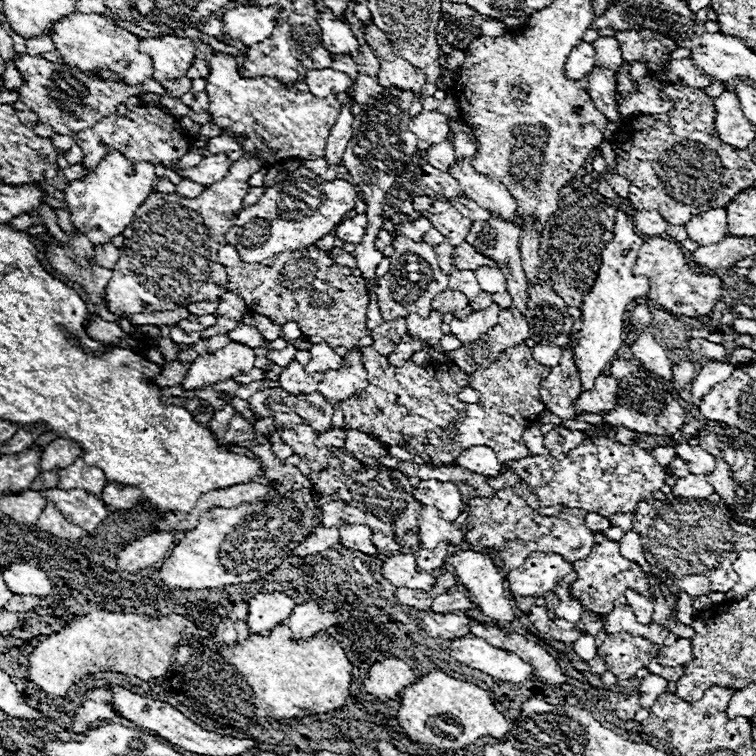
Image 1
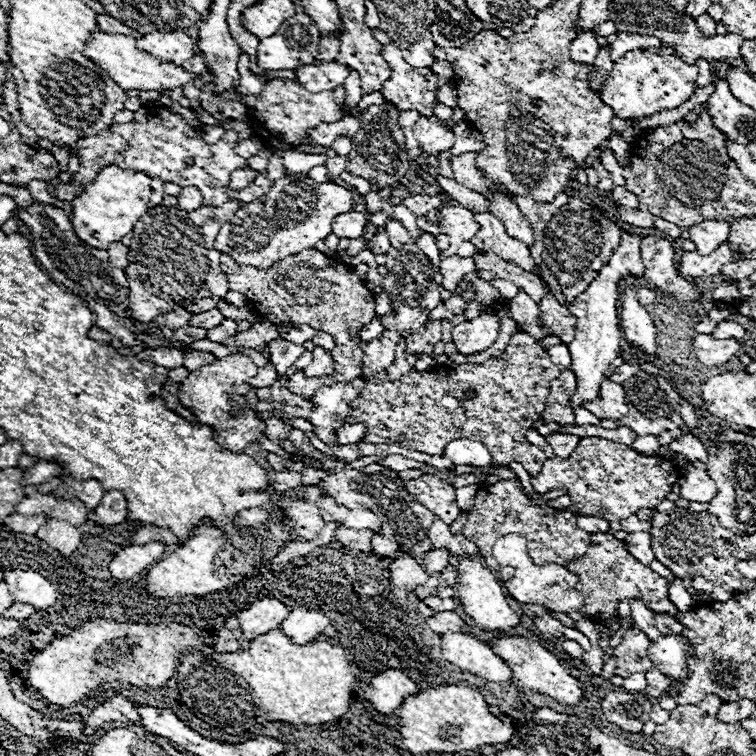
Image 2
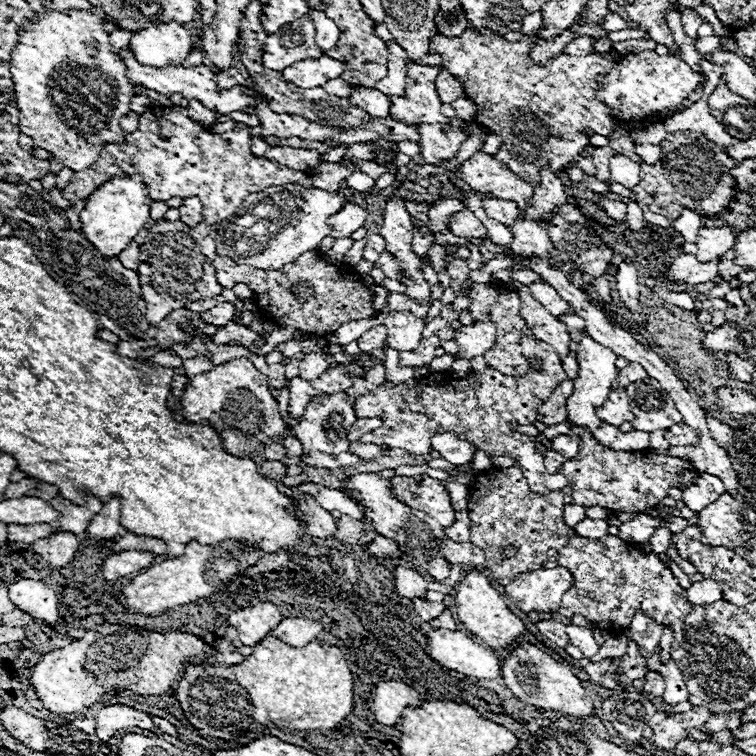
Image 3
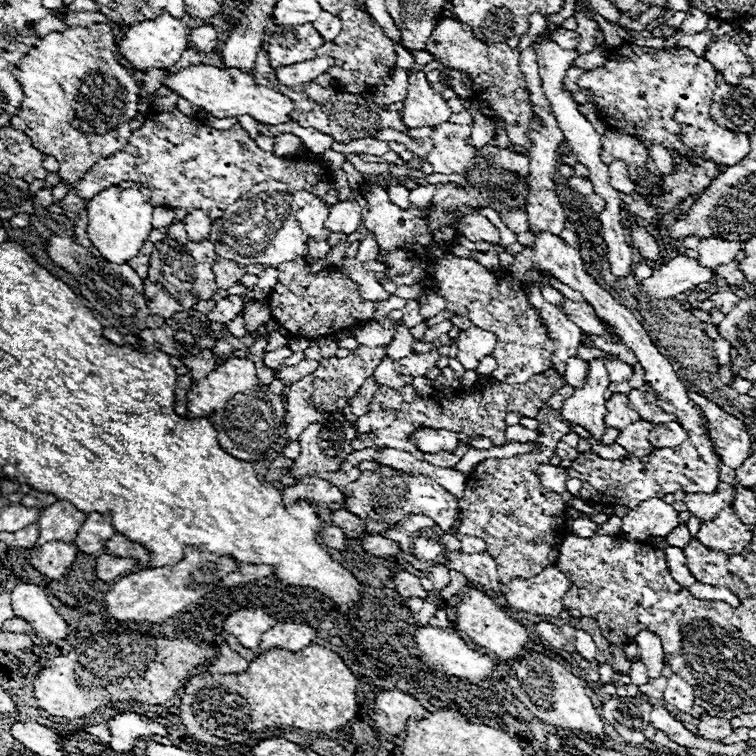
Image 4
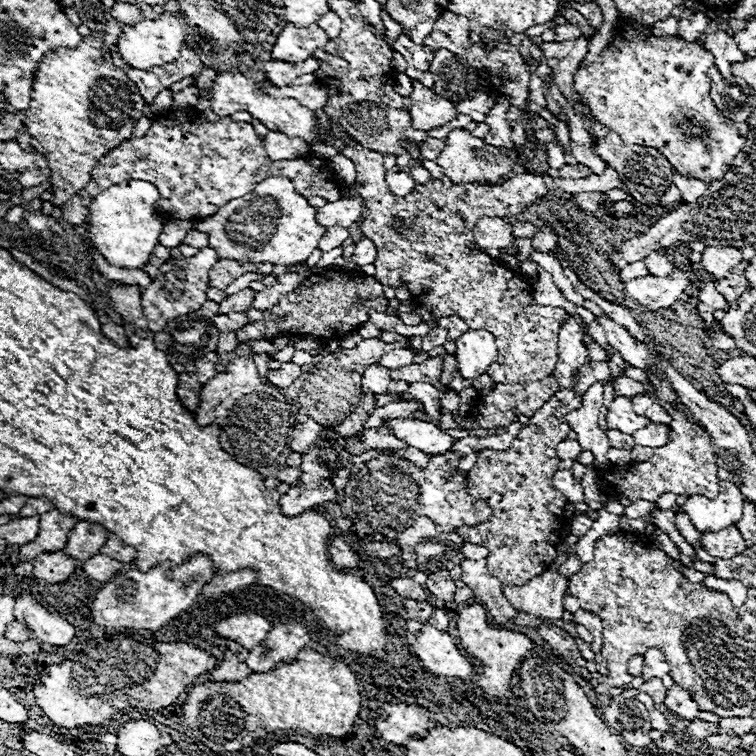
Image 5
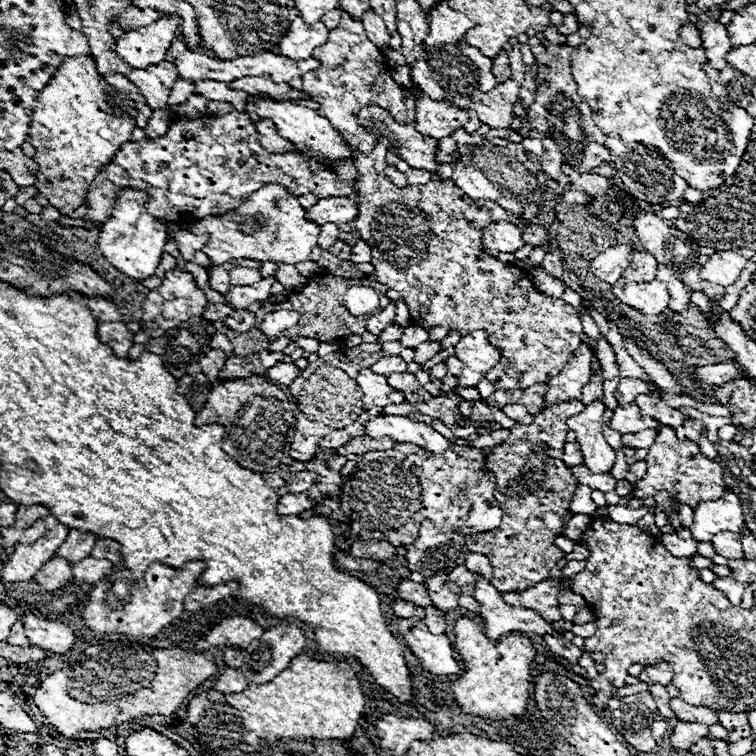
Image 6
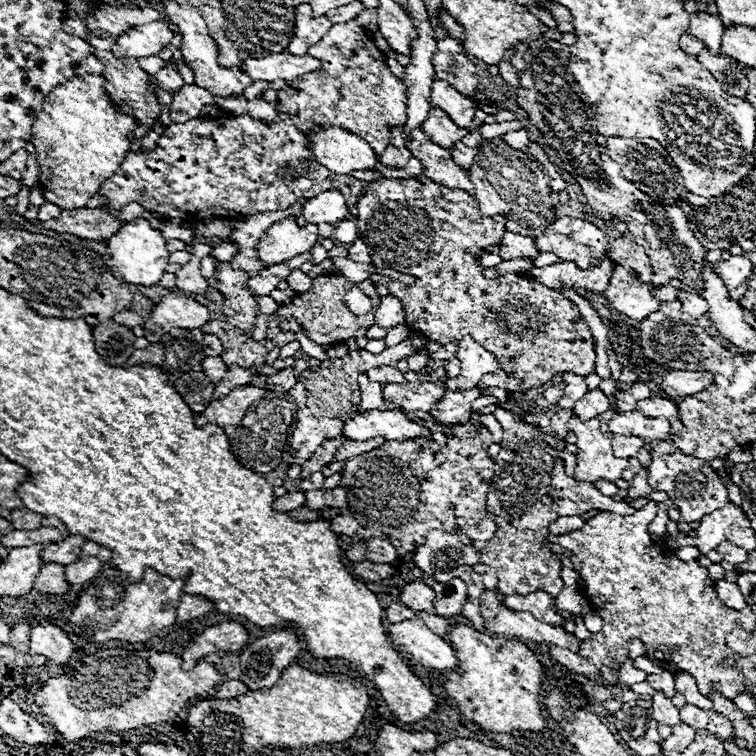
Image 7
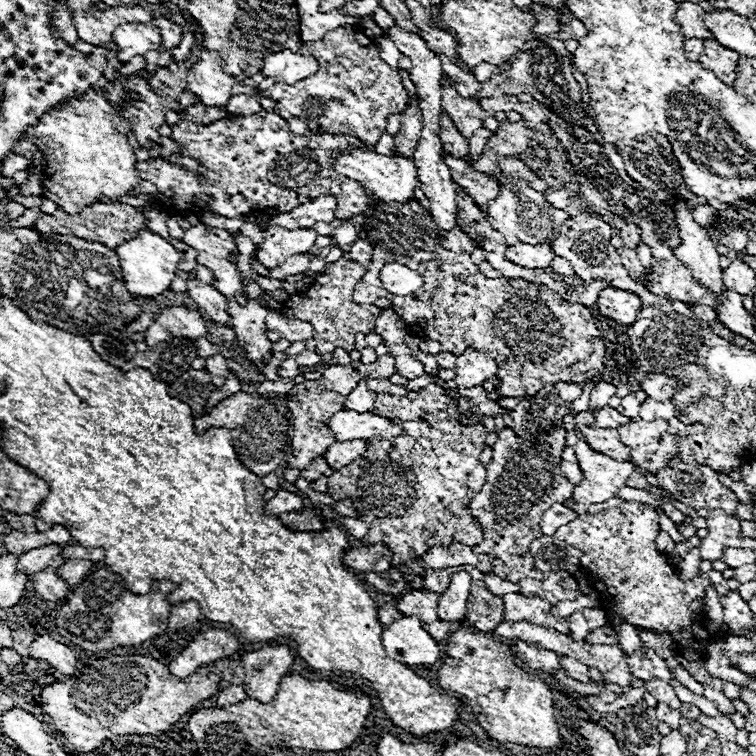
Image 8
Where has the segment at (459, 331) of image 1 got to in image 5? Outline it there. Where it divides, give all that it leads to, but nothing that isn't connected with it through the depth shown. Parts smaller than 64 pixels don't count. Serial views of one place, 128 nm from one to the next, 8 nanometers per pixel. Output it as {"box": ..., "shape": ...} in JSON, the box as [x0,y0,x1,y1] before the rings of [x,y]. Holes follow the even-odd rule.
{"box":[456,330,498,380],"shape":[[[468,330],[456,338],[456,360],[462,378],[474,380],[486,374],[488,366],[496,362],[498,348],[488,330]]]}

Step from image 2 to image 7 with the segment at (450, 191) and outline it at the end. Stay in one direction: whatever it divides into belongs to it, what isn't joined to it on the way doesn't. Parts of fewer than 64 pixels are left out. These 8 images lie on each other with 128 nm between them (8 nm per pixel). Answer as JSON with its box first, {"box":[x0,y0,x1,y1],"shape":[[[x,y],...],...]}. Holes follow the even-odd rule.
{"box":[534,218,607,269],"shape":[[[558,218],[546,226],[544,234],[534,238],[538,250],[554,252],[560,260],[575,262],[581,269],[596,266],[607,253],[602,230],[580,218]]]}

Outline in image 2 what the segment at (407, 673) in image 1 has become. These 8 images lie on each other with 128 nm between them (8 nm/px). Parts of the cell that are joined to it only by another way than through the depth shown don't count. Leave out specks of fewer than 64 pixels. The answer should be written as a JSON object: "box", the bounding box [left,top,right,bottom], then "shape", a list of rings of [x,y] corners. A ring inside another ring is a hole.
{"box":[366,670,418,714],"shape":[[[386,670],[366,686],[366,700],[382,714],[394,714],[408,694],[416,694],[418,686],[400,670]]]}

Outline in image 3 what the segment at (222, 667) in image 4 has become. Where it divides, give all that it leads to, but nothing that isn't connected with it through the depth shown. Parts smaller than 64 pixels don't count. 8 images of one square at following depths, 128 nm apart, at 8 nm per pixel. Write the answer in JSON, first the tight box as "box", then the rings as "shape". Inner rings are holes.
{"box":[216,638,244,664],"shape":[[[220,638],[216,650],[218,650],[220,664],[240,664],[240,660],[244,660],[244,656],[238,654],[238,650],[232,646],[232,642],[228,638]]]}

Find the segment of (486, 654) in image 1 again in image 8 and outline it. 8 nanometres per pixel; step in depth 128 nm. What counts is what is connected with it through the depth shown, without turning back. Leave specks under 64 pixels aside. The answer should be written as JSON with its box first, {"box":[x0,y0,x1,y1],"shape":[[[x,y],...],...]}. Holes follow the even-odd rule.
{"box":[382,616,442,666],"shape":[[[404,616],[382,632],[386,654],[408,666],[436,664],[442,660],[442,646],[422,628],[418,616]]]}

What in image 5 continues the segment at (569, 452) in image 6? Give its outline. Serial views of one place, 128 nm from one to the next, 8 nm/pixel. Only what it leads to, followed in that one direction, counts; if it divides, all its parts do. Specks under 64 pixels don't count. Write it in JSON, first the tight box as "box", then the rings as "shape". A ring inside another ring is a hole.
{"box":[556,440,582,460],"shape":[[[564,440],[556,448],[556,456],[560,460],[576,460],[580,452],[582,452],[582,448],[580,448],[580,444],[576,440]]]}

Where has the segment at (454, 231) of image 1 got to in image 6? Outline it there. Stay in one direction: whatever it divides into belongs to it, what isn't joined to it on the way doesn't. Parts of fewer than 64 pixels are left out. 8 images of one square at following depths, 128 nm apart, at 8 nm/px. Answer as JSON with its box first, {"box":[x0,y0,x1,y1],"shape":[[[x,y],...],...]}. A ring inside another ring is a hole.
{"box":[482,222,526,252],"shape":[[[494,222],[484,228],[482,244],[488,250],[500,250],[500,252],[516,252],[526,242],[522,240],[522,232],[518,226],[510,222]]]}

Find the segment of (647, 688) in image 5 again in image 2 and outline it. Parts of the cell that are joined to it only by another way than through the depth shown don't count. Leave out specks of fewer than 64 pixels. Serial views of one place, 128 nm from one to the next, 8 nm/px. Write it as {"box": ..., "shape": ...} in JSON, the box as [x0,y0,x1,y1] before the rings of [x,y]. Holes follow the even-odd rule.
{"box":[646,666,672,698],"shape":[[[652,666],[652,670],[646,672],[646,680],[648,680],[648,686],[646,686],[646,692],[654,698],[658,698],[670,684],[672,684],[672,678],[668,678],[666,674],[662,674],[660,670],[656,670]]]}

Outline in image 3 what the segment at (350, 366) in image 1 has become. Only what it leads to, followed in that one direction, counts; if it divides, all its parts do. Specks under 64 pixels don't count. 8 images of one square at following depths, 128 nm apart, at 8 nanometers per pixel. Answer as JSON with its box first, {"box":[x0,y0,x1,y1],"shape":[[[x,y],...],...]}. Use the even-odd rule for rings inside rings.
{"box":[292,392,356,454],"shape":[[[346,392],[322,394],[322,396],[308,402],[304,416],[302,416],[302,422],[292,428],[292,434],[302,442],[304,454],[316,452],[316,450],[326,452],[326,454],[348,452],[350,442],[346,440],[346,432],[348,432],[348,426],[352,426],[352,422],[356,422],[352,402],[354,402],[354,398],[348,396]]]}

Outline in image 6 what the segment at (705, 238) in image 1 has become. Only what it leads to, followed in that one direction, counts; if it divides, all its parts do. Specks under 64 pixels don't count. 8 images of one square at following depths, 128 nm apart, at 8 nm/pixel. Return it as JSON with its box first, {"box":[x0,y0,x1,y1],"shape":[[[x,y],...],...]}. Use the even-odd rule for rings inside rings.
{"box":[702,250,748,286],"shape":[[[718,250],[702,266],[702,278],[720,286],[730,286],[738,280],[746,262],[748,260],[734,250]]]}

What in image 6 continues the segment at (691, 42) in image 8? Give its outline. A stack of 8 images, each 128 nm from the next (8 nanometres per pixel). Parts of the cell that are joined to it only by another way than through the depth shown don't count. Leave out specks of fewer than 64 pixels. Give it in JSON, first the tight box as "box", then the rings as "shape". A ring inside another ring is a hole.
{"box":[680,24,702,46],"shape":[[[684,24],[680,28],[680,38],[686,46],[702,46],[702,40],[700,40],[700,30],[696,28],[696,24]]]}

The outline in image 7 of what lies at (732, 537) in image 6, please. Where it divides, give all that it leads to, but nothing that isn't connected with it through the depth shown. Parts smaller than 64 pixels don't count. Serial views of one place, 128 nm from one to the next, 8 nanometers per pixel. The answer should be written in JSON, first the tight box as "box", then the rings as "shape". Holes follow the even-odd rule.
{"box":[716,542,748,566],"shape":[[[720,542],[720,546],[716,550],[722,554],[722,560],[726,560],[726,562],[730,562],[734,566],[738,566],[738,564],[742,564],[742,562],[748,560],[746,550],[740,548],[740,546],[736,546],[736,544],[732,544],[732,542]]]}

